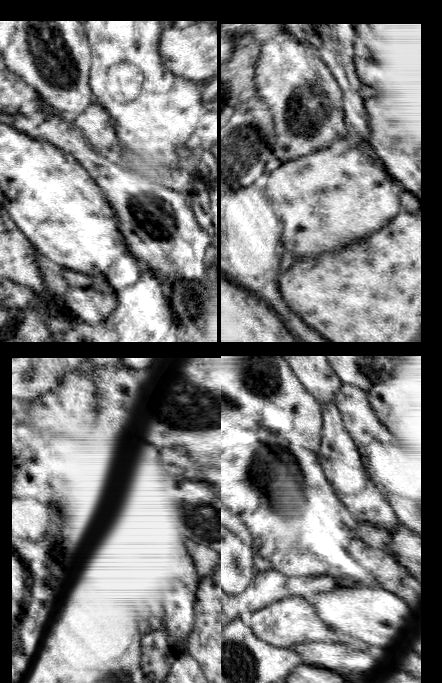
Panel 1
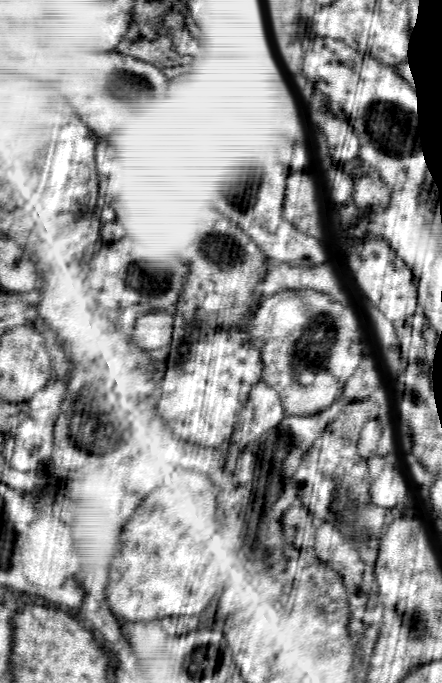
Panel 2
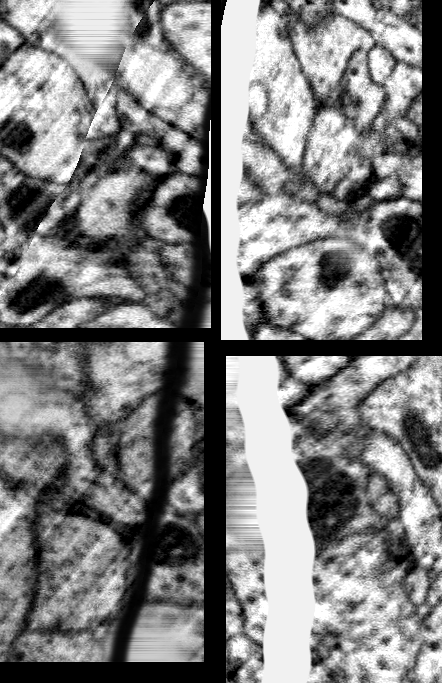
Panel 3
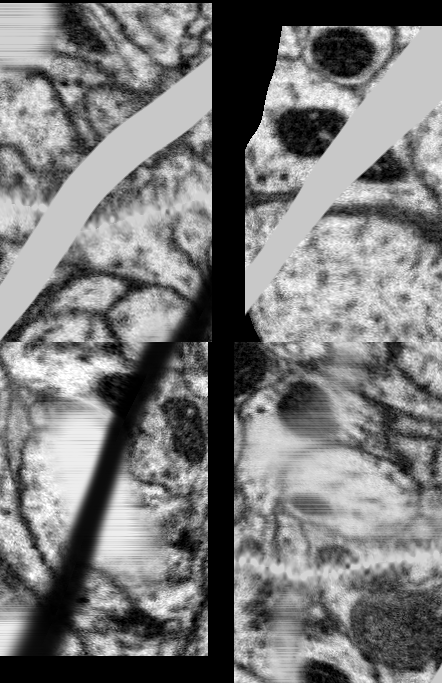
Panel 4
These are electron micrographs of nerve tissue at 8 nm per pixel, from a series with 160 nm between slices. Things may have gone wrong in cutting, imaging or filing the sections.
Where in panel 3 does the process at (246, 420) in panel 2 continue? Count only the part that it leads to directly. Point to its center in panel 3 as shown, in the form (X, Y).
(315, 360)

